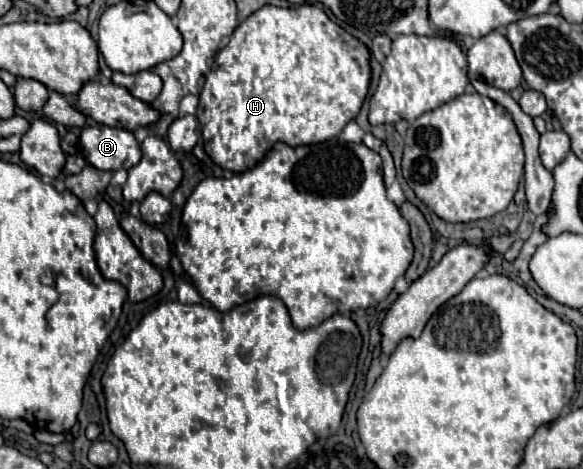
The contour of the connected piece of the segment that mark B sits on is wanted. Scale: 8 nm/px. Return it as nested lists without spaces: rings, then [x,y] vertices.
[[[89,125],[79,137],[83,157],[101,171],[117,171],[125,165],[131,169],[141,159],[141,147],[131,131],[107,125]]]

